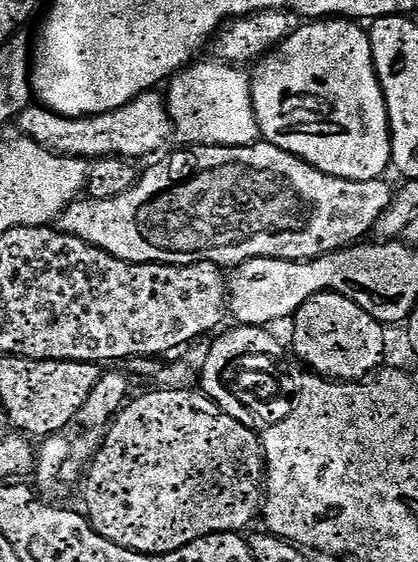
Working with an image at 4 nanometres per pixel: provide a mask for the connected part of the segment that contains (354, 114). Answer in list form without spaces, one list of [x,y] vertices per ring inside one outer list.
[[[318,18],[313,22],[306,22],[303,26],[295,27],[294,31],[278,45],[271,48],[265,56],[261,57],[253,65],[254,72],[249,73],[250,89],[252,90],[252,102],[258,119],[258,131],[261,139],[267,144],[276,146],[293,156],[299,156],[304,162],[316,166],[324,174],[332,174],[336,178],[348,178],[349,180],[377,180],[385,177],[386,167],[391,167],[390,159],[390,119],[386,109],[386,99],[382,93],[382,87],[378,81],[378,75],[374,69],[372,58],[372,46],[370,45],[369,31],[361,23],[349,18]]]

